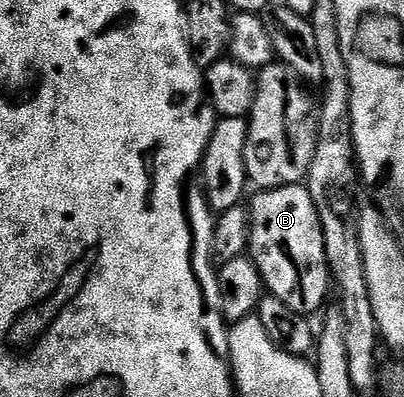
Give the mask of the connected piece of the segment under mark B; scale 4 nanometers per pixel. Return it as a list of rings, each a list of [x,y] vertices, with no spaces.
[[[307,186],[257,190],[255,194],[252,207],[247,208],[247,254],[258,269],[267,294],[278,297],[282,305],[305,317],[312,317],[315,311],[323,312],[324,302],[328,299],[328,287],[330,291],[330,276],[318,209],[314,209],[314,201]]]

